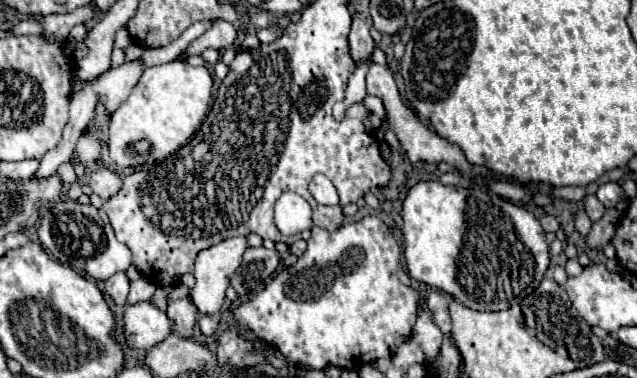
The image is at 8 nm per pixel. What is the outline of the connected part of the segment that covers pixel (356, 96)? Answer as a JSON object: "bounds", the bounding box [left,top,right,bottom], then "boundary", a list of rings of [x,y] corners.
{"bounds":[345,61,371,105],"boundary":[[[371,61],[361,63],[361,65],[353,71],[353,75],[349,77],[349,85],[347,85],[347,91],[345,91],[345,103],[347,103],[347,105],[361,103],[363,97],[367,95],[367,93],[365,93],[365,75],[367,75],[369,63],[371,63]]]}

